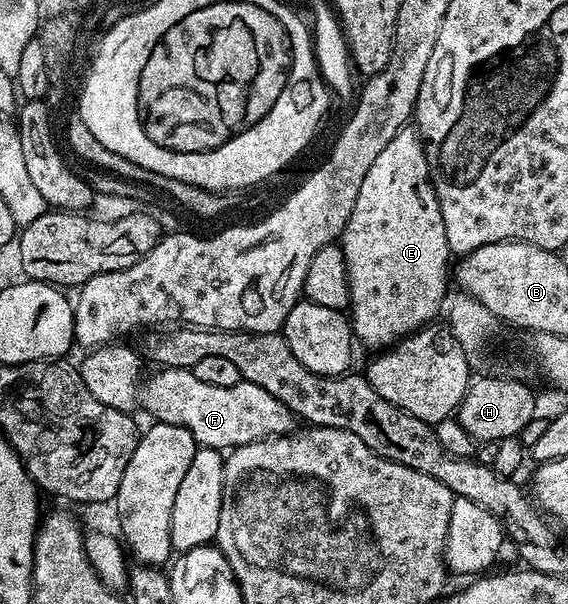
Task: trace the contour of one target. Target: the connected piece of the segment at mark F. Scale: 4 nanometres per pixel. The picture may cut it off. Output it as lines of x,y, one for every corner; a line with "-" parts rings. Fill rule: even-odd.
160,368
151,378
144,380
141,385
141,405
152,413
156,422
173,423
177,427
185,427
189,435
193,435
196,446
205,449
230,451
245,443
263,441
267,437
281,437
296,428
297,418
294,413
281,403
281,399
273,399
269,391
257,387
257,383
239,381
233,387
212,387
209,383
201,383
197,375
190,369

